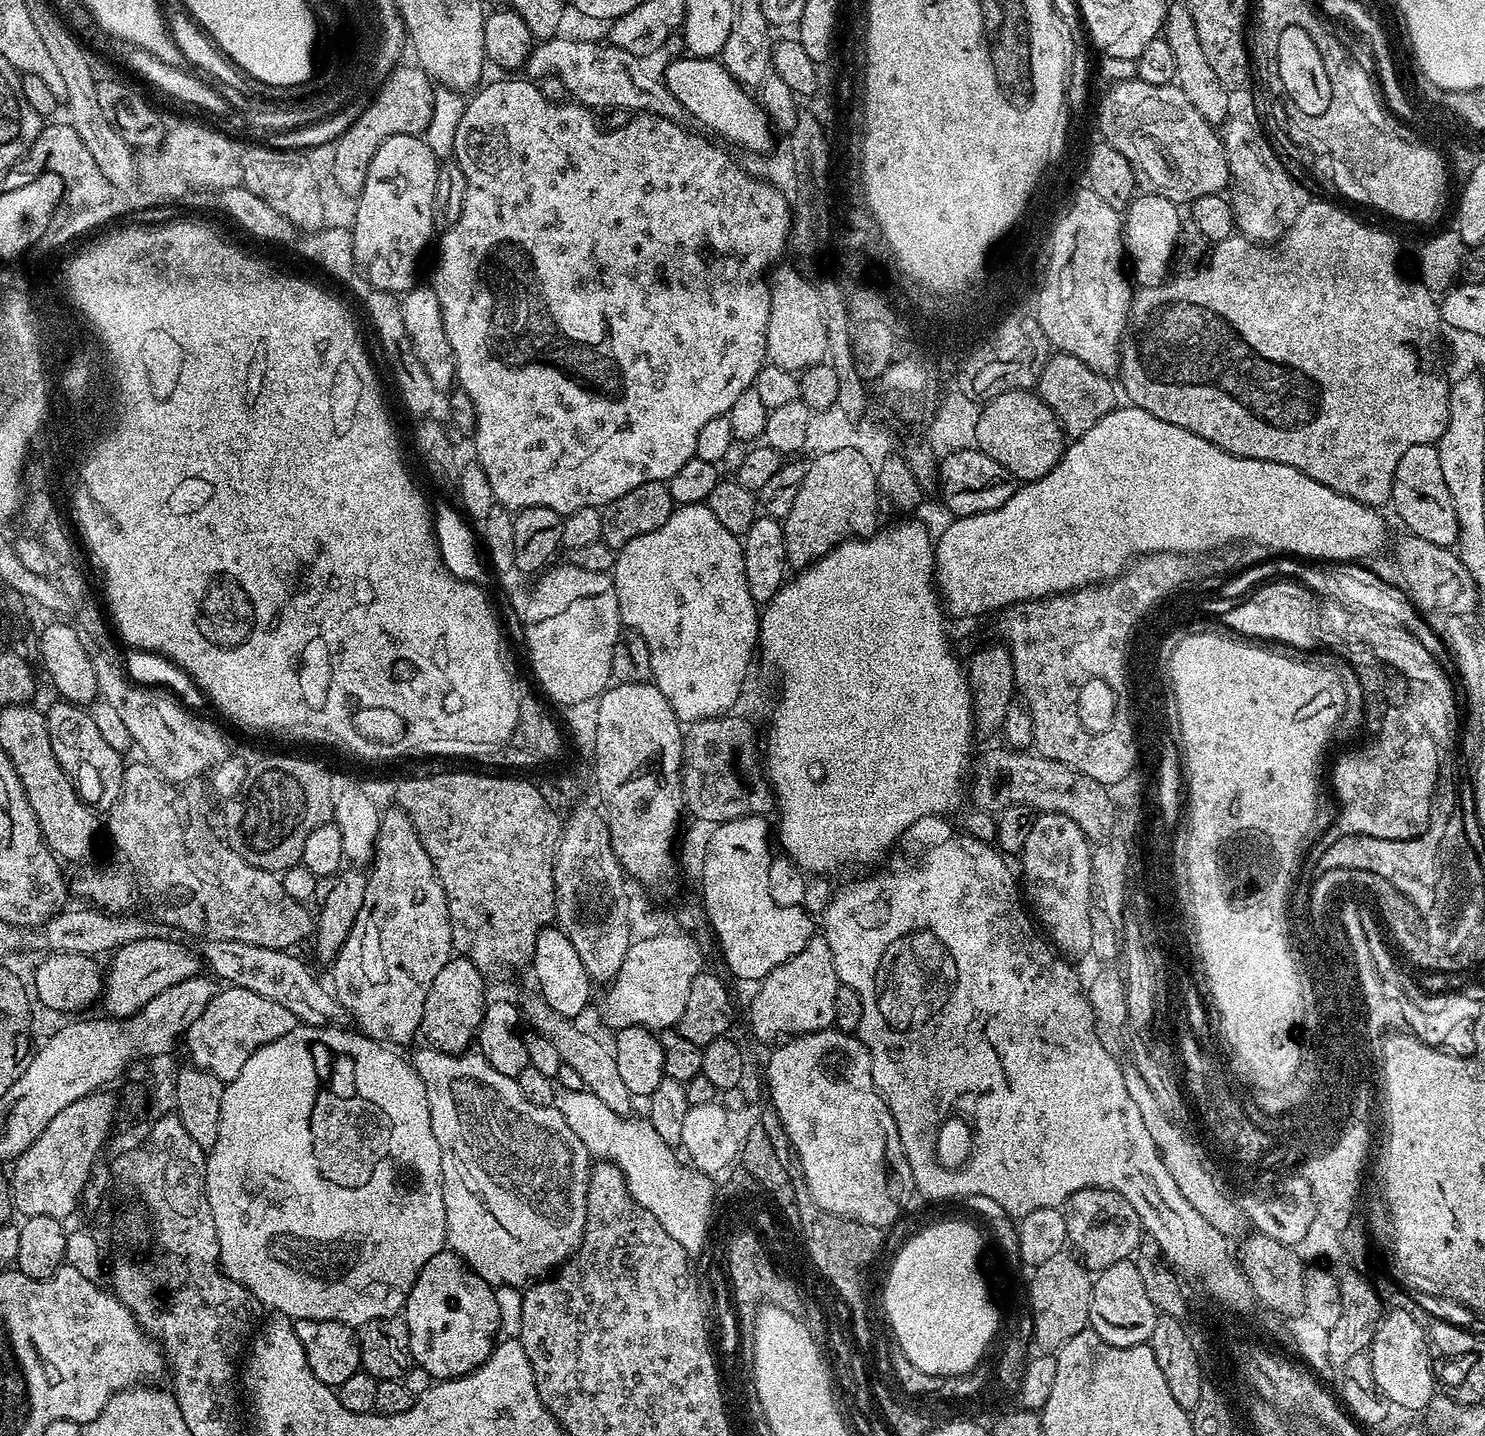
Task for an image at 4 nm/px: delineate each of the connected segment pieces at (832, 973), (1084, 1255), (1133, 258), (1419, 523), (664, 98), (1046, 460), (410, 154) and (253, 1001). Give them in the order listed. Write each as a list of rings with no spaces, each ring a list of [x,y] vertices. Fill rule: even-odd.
[[[813,934],[797,956],[782,962],[782,966],[759,981],[757,988],[760,989],[753,994],[752,1005],[748,1008],[753,1034],[760,1040],[776,1042],[781,1038],[824,1032],[835,1025],[834,996],[841,986],[826,938]]]
[[[1111,1188],[1078,1190],[1068,1200],[1066,1215],[1068,1244],[1077,1248],[1084,1267],[1093,1273],[1099,1274],[1103,1268],[1114,1266],[1114,1262],[1129,1259],[1142,1243],[1142,1225],[1138,1214],[1134,1214],[1134,1206]]]
[[[1140,194],[1133,199],[1123,213],[1126,256],[1130,261],[1131,275],[1139,287],[1158,286],[1169,279],[1168,267],[1172,264],[1172,256],[1174,260],[1178,252],[1176,239],[1182,223],[1180,212],[1181,209],[1166,198],[1155,194]]]
[[[1423,444],[1422,446],[1410,446],[1402,459],[1398,461],[1398,470],[1394,470],[1394,482],[1392,483],[1391,507],[1396,507],[1402,523],[1408,527],[1407,531],[1418,538],[1426,538],[1426,542],[1434,542],[1434,546],[1452,548],[1460,536],[1458,518],[1455,516],[1454,501],[1450,496],[1449,487],[1442,478],[1439,450],[1436,444]]]
[[[555,36],[549,40],[537,43],[529,56],[529,69],[532,68],[536,74],[551,74],[560,81],[563,91],[567,91],[572,97],[592,108],[604,108],[611,110],[614,108],[627,108],[631,112],[643,112],[649,115],[666,117],[675,124],[680,124],[690,128],[695,125],[693,115],[680,103],[678,98],[670,94],[668,87],[663,84],[659,78],[652,78],[642,66],[643,61],[629,51],[622,50],[620,47],[614,47],[610,42],[600,44],[590,40],[570,40]]]
[[[1015,388],[1006,394],[998,394],[998,398],[987,401],[981,408],[975,417],[975,447],[1010,470],[1020,482],[1037,480],[1054,470],[1064,454],[1066,433],[1050,406],[1046,406],[1035,391]]]
[[[391,136],[378,146],[366,174],[366,182],[355,201],[356,221],[350,224],[353,234],[355,267],[372,283],[377,292],[403,294],[417,287],[420,259],[428,248],[434,233],[434,186],[438,178],[438,159],[420,136]]]
[[[224,986],[217,991],[215,998],[198,1014],[194,1026],[190,1026],[186,1037],[188,1056],[197,1068],[204,1068],[225,1082],[238,1078],[242,1066],[246,1066],[246,1058],[254,1054],[262,1045],[282,1038],[282,1034],[290,1034],[298,1026],[296,1016],[285,1007],[233,986]]]

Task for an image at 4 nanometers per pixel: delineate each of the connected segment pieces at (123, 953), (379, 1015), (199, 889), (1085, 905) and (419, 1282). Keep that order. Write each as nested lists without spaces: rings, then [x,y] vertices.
[[[142,938],[140,941],[122,945],[111,953],[106,975],[102,1005],[109,1017],[123,1018],[133,1016],[158,994],[162,994],[170,986],[178,986],[178,982],[186,982],[186,978],[201,975],[202,960],[194,951],[191,952],[176,938]]]
[[[392,806],[388,813],[385,811],[380,817],[380,829],[377,834],[375,856],[370,863],[366,898],[362,902],[362,910],[358,910],[358,918],[354,918],[354,926],[350,930],[346,942],[340,947],[339,952],[334,957],[336,965],[332,968],[333,985],[331,984],[331,987],[334,989],[334,995],[340,1001],[343,1011],[348,1016],[350,1014],[356,1019],[355,1027],[363,1032],[365,1036],[370,1037],[372,1040],[379,1040],[380,1043],[389,1046],[408,1044],[421,1031],[422,1010],[426,1006],[426,994],[430,994],[430,982],[434,982],[434,978],[438,975],[438,970],[442,970],[442,966],[446,966],[446,962],[452,959],[453,955],[452,923],[448,913],[446,894],[442,890],[442,882],[430,862],[430,854],[426,854],[426,850],[414,830],[414,822],[410,822],[410,818],[399,806]]]
[[[129,763],[124,769],[122,790],[106,812],[106,832],[108,828],[117,850],[128,859],[127,867],[136,876],[140,875],[148,900],[156,907],[154,916],[174,930],[181,928],[192,936],[208,940],[237,940],[254,946],[292,950],[299,940],[307,936],[309,939],[314,932],[313,913],[308,913],[301,901],[286,894],[277,873],[246,862],[219,835],[212,836],[207,822],[192,812],[191,798],[179,790],[150,763]]]
[[[1042,812],[1037,815],[1034,830],[1030,830],[1030,838],[1026,838],[1026,846],[1018,854],[1024,867],[1022,888],[1034,909],[1035,919],[1047,939],[1068,958],[1087,957],[1092,951],[1092,849],[1093,845],[1078,822],[1062,812]]]
[[[451,1250],[434,1254],[418,1274],[414,1286],[402,1309],[402,1315],[410,1334],[410,1350],[414,1364],[426,1370],[433,1381],[453,1380],[472,1372],[486,1362],[497,1343],[496,1331],[500,1328],[500,1304],[496,1301],[493,1285],[483,1280],[473,1268],[464,1263],[461,1256]]]

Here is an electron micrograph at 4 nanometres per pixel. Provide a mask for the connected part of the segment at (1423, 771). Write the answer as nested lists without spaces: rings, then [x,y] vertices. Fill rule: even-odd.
[[[1416,736],[1416,740],[1408,740],[1408,744],[1392,744],[1392,740],[1375,744],[1368,738],[1364,744],[1342,753],[1332,768],[1330,781],[1331,787],[1336,787],[1338,811],[1332,829],[1322,836],[1322,846],[1329,850],[1335,849],[1340,840],[1347,836],[1387,840],[1412,840],[1421,836],[1424,833],[1424,820],[1432,820],[1432,807],[1428,805],[1428,796],[1432,796],[1432,776],[1436,776],[1436,752],[1432,752],[1428,736]]]

